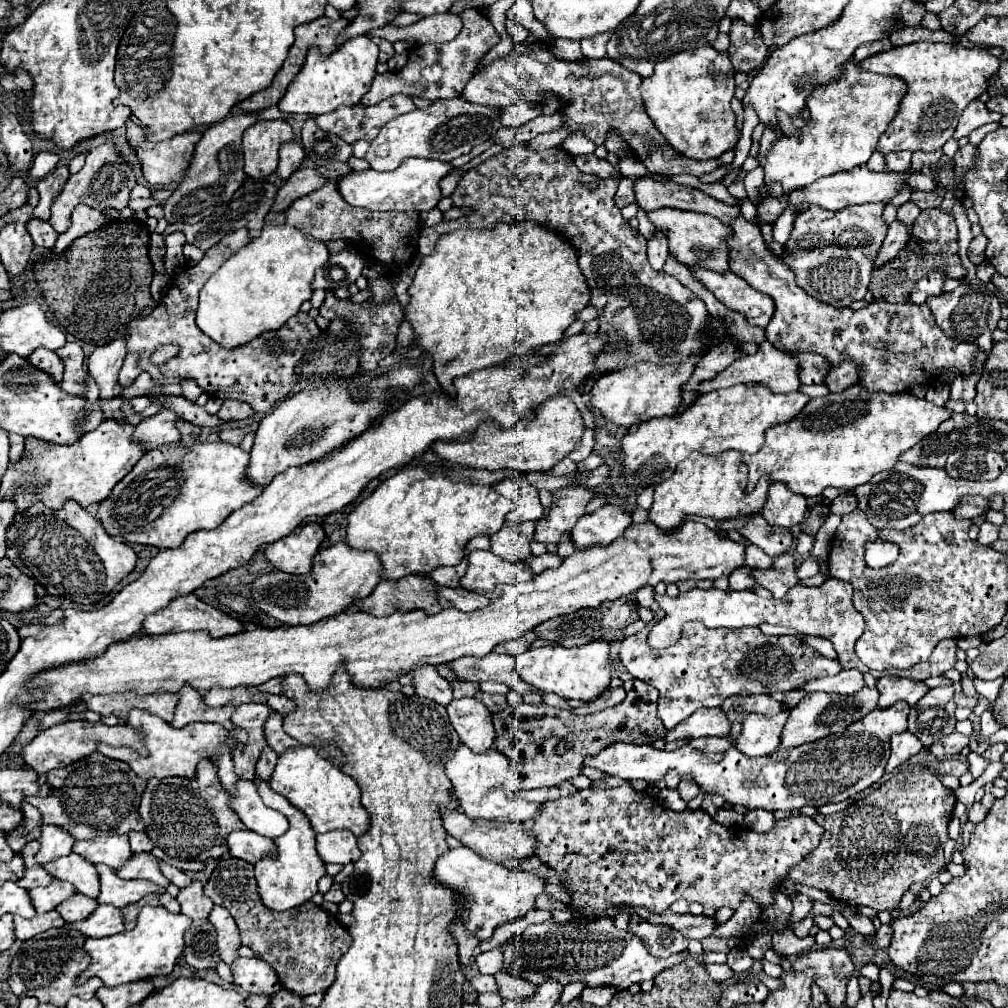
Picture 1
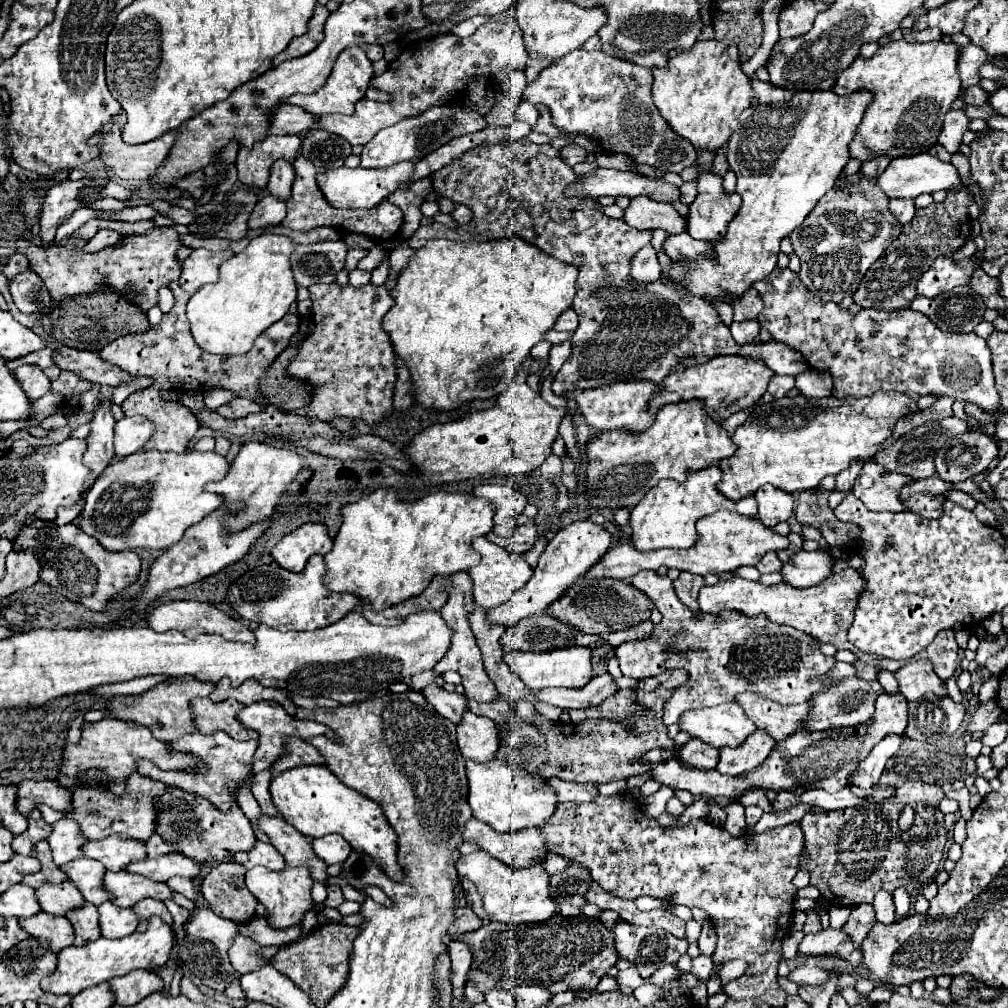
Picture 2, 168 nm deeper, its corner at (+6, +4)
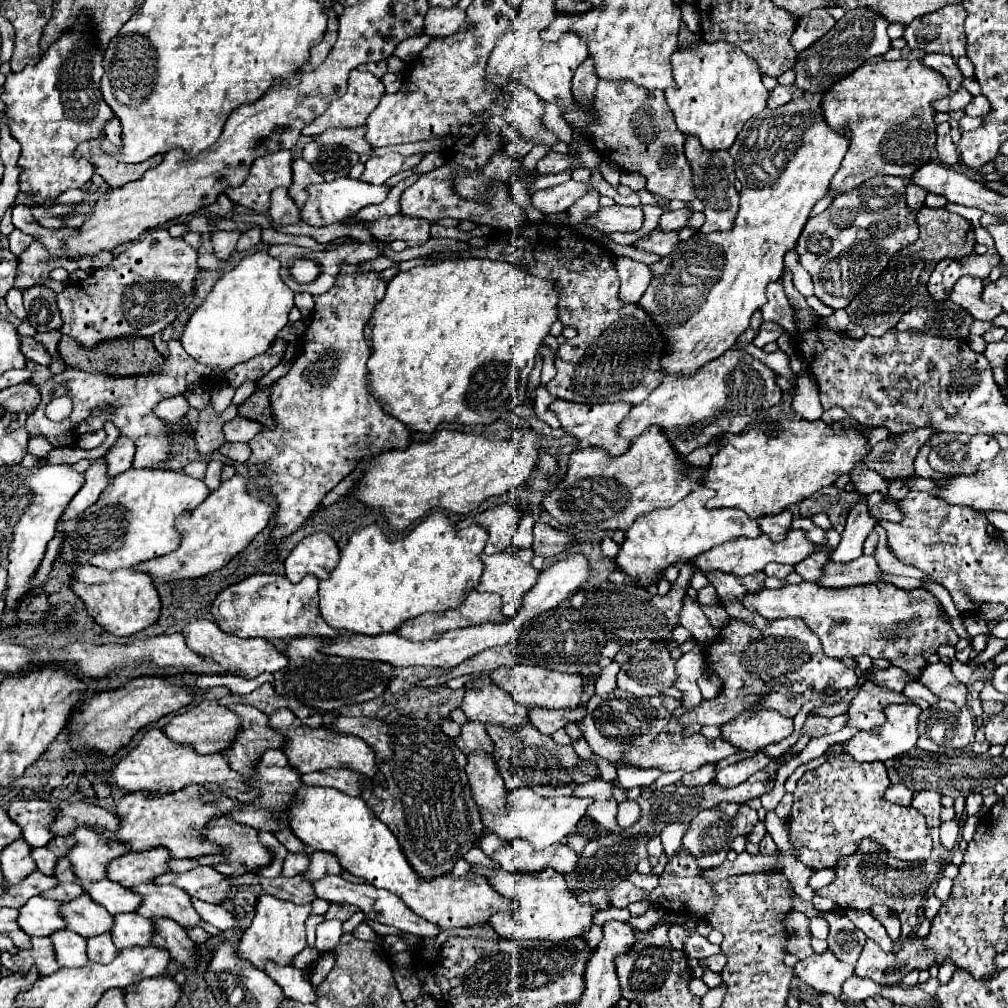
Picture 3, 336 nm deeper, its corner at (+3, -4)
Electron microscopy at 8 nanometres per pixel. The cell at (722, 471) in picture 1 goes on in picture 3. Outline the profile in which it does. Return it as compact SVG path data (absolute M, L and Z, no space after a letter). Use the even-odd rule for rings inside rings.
M701 484L691 494L687 494L687 498L679 500L675 506L657 508L653 512L641 514L625 534L625 542L621 544L621 550L617 554L619 568L629 576L641 578L641 582L651 582L655 580L655 574L659 574L659 570L671 564L695 558L711 550L713 546L729 542L731 538L761 534L757 520L747 518L741 510L707 508L706 502L715 494L714 490Z

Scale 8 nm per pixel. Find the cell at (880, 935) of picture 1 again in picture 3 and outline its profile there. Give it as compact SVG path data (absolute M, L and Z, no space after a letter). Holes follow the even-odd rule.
M831 950L823 954L813 954L793 966L795 976L809 984L815 990L829 992L833 996L841 996L841 986L843 982L853 976L855 968L851 964L841 962Z

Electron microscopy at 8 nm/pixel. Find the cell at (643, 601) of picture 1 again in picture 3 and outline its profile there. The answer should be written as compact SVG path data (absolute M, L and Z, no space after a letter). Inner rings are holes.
M731 618L719 634L717 642L705 646L705 664L723 680L723 686L713 700L701 700L697 708L687 710L679 718L683 728L691 724L721 726L755 706L793 718L807 702L821 702L827 696L827 690L837 694L857 686L859 678L855 670L829 658L823 652L817 634L811 634L801 618L771 620L767 628L757 628L749 622Z

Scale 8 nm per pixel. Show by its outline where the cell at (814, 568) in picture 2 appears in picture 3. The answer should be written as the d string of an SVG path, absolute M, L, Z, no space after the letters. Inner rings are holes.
M861 556L849 564L827 562L823 566L823 576L817 580L819 586L825 588L845 588L853 584L869 584L879 582L879 568L873 556Z

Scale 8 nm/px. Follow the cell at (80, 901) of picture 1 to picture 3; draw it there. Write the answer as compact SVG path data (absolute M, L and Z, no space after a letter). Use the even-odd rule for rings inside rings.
M99 934L87 938L87 956L95 962L111 962L111 958L117 954L115 944L111 942L111 934Z

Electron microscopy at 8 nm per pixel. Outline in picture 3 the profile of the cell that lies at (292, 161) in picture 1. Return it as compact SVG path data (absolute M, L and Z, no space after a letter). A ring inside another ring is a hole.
M275 188L271 192L271 208L269 208L269 216L275 224L295 224L301 220L299 210L295 206L295 202L291 200L287 188Z

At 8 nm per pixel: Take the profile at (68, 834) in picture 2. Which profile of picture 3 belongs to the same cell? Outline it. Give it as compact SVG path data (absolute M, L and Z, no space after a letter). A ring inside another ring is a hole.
M77 828L73 832L77 844L67 850L73 874L79 880L101 880L105 878L105 866L111 858L127 852L125 846L111 844L107 838L95 834L89 828Z

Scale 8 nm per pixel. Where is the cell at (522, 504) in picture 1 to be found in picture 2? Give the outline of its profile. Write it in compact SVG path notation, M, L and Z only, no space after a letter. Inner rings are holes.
M480 484L474 488L472 494L486 498L496 508L492 532L496 536L510 538L516 528L516 518L522 514L524 506L528 504L528 498L510 486L498 486L498 484Z

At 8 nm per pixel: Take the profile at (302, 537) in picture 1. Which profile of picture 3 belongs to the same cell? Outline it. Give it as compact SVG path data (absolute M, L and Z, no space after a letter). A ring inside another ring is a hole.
M315 532L303 538L285 560L285 576L299 582L303 576L313 574L319 580L327 578L339 562L339 548L325 532Z

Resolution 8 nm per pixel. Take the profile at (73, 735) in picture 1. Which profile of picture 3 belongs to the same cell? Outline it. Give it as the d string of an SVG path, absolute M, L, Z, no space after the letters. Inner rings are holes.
M151 728L139 744L123 756L115 768L109 772L109 784L125 790L125 792L143 792L145 796L153 794L163 794L163 792L175 792L185 786L205 786L205 784L231 784L239 780L239 772L231 772L227 758L219 754L209 754L209 756L199 756L195 754L189 746L171 746L167 742L167 736L163 730Z

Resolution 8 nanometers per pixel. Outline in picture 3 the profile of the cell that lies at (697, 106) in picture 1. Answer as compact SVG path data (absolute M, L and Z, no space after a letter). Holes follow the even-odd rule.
M701 42L677 50L671 64L677 90L665 90L665 98L675 116L675 124L685 136L697 136L709 152L729 150L743 124L767 104L769 90L761 82L759 68L743 50L727 42Z

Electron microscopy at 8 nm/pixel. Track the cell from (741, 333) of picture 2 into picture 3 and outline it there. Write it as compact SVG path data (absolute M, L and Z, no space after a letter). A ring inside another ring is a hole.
M763 322L761 328L759 328L759 332L757 332L757 336L753 338L751 344L755 344L757 348L763 348L765 344L775 342L781 334L783 334L783 330L779 330L779 326L775 326L773 322Z

